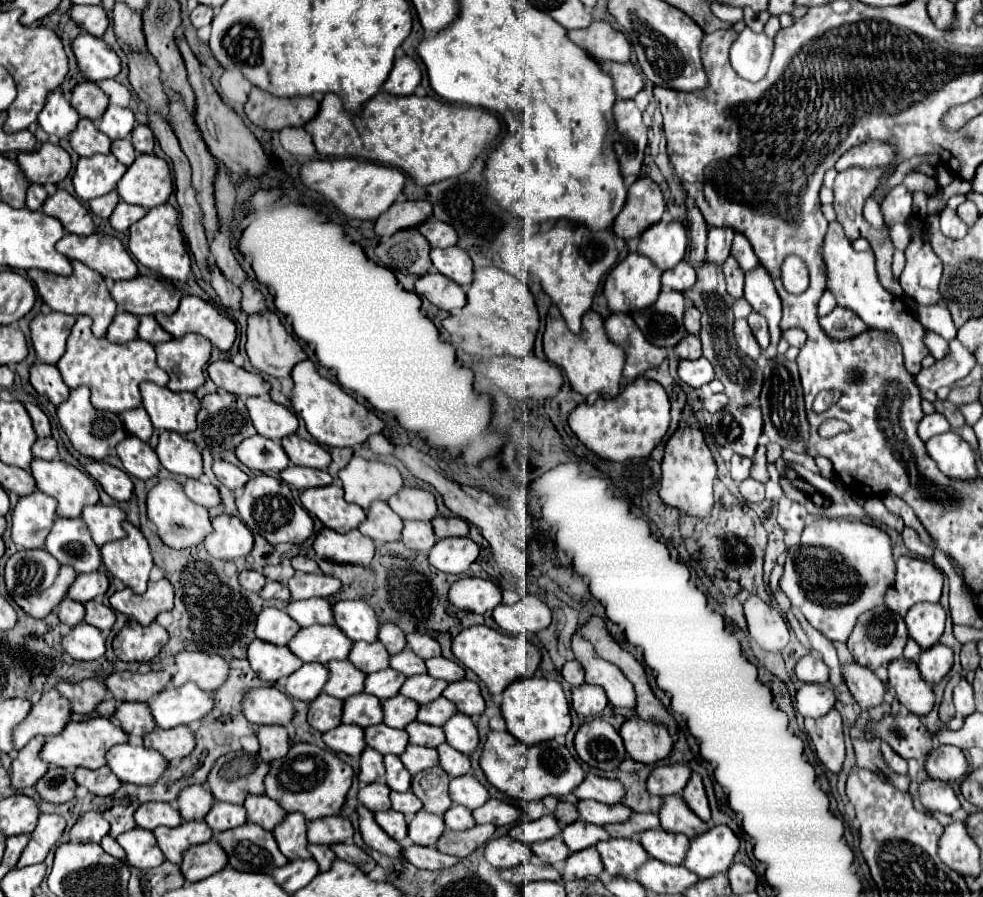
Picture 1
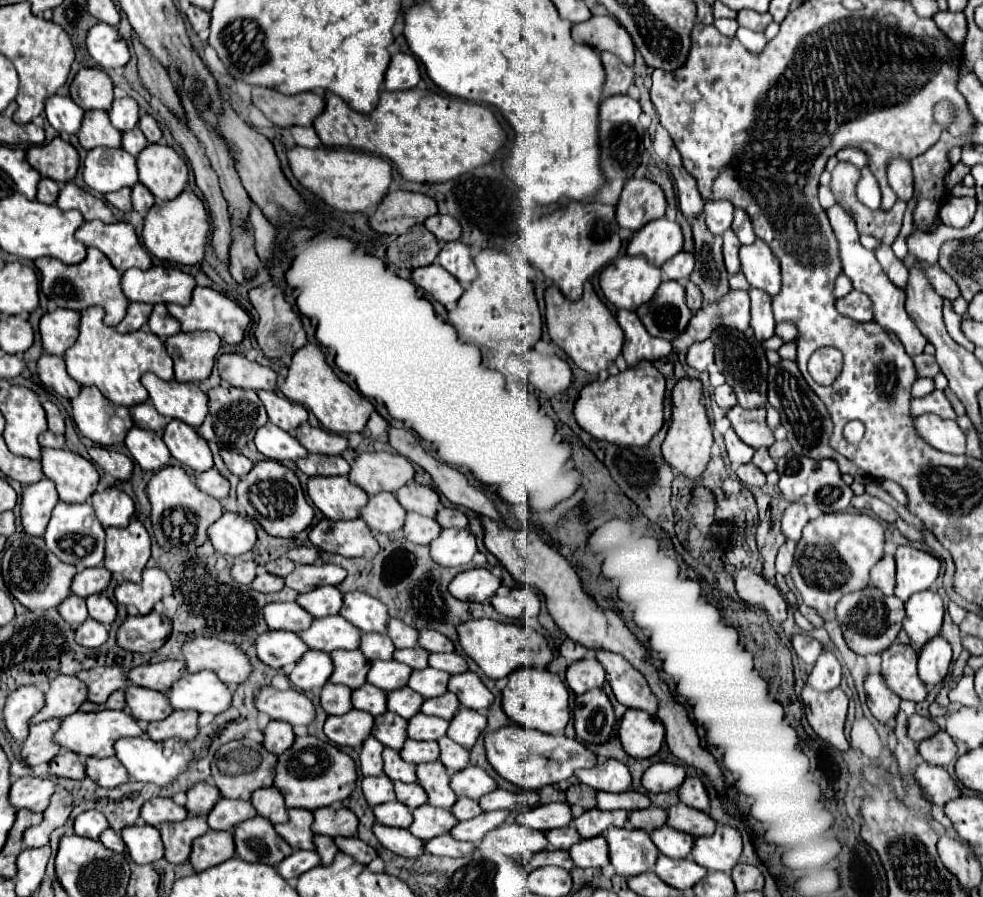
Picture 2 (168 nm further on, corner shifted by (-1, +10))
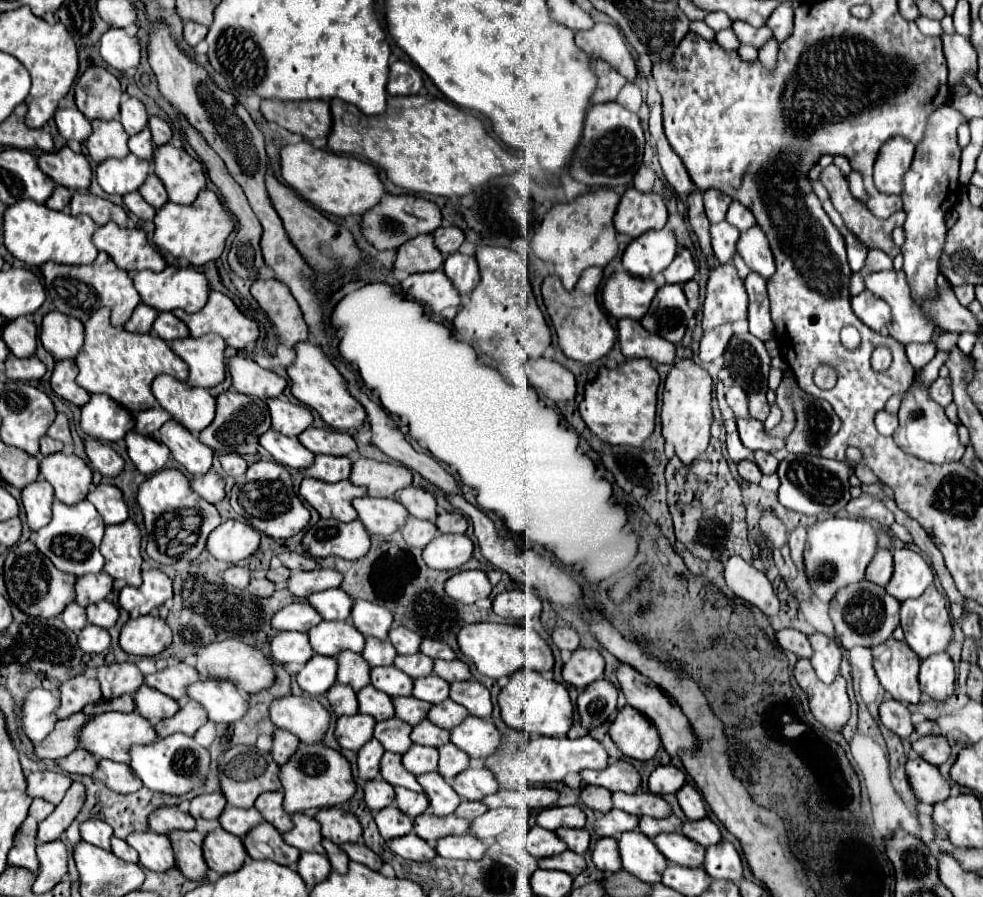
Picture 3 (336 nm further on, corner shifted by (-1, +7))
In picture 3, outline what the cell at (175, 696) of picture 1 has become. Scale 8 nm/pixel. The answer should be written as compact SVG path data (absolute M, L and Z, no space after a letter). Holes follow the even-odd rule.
M205 678L197 680L187 690L187 698L199 702L211 722L231 724L247 712L247 702L243 694L233 686L233 682Z

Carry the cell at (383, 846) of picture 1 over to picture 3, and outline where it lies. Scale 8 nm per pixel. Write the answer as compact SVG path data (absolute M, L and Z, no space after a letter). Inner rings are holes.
M413 832L401 836L401 838L393 838L387 842L389 850L405 860L413 860L413 862L429 862L435 858L435 850L433 846L429 846L425 840L421 840L419 836L415 836Z

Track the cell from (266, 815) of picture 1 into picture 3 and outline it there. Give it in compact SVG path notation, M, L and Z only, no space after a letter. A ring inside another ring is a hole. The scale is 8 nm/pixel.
M263 792L257 802L255 808L261 812L261 816L273 824L279 832L287 832L293 828L293 822L289 818L289 814L283 810L283 792Z

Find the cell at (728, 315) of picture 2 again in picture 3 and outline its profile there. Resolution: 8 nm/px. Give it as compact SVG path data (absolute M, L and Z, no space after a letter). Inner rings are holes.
M733 264L713 268L703 304L703 332L721 324L747 320L747 292Z

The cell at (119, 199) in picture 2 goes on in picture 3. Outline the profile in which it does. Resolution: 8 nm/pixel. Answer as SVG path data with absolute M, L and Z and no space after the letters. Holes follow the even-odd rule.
M131 192L131 194L123 196L123 204L127 210L131 210L141 220L153 220L153 216L155 216L155 210L141 198L139 192Z

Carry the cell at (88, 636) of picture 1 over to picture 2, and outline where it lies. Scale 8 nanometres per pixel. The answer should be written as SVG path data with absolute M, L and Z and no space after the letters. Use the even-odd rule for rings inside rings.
M87 619L83 625L77 627L75 639L77 639L79 645L95 649L95 647L99 647L99 645L103 645L107 641L107 631L105 631L105 627L101 623L97 623L93 619Z

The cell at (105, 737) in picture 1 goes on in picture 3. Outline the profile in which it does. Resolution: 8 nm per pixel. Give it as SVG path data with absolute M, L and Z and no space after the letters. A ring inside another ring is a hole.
M105 712L105 714L95 714L87 720L85 726L77 732L79 746L83 750L91 750L93 756L97 758L109 758L115 762L129 762L129 748L133 744L151 744L155 740L155 730L149 720L139 716L137 712L123 714L123 712Z

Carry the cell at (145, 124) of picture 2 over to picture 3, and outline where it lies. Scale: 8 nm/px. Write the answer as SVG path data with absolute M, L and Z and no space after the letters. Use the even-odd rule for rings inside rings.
M151 116L151 118L149 118L149 130L151 130L153 142L155 142L157 146L167 144L169 138L171 138L171 128L169 128L169 124L167 124L165 120L161 120L159 116Z

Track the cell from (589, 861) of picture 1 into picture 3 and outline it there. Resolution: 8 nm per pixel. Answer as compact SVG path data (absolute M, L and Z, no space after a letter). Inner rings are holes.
M599 838L595 842L591 858L593 858L593 864L603 872L621 870L621 860L619 860L619 850L617 850L615 838Z

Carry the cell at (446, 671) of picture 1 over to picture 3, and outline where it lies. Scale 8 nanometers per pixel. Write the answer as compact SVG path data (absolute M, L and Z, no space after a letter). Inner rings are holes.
M435 660L435 668L433 672L437 676L441 676L447 682L455 682L455 680L469 680L469 666L461 660Z

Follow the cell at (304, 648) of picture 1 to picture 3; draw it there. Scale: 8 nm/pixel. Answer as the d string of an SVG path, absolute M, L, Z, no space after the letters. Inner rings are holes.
M319 622L309 630L309 642L315 654L323 656L337 656L341 650L361 652L365 646L365 636L361 636L355 626L345 622Z

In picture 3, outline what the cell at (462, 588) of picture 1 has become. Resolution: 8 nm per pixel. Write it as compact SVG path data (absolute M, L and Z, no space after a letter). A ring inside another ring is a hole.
M463 570L445 582L445 592L461 604L473 604L479 598L487 598L491 590L493 586L483 570Z

